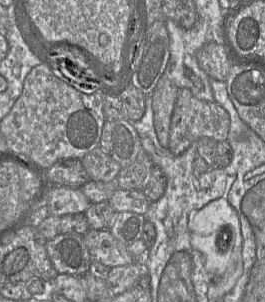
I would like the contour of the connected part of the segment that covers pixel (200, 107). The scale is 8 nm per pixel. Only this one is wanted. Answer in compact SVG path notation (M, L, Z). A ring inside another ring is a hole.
M179 88L171 117L168 149L180 155L202 137L226 141L229 125L229 114L217 102L199 100L189 89Z

